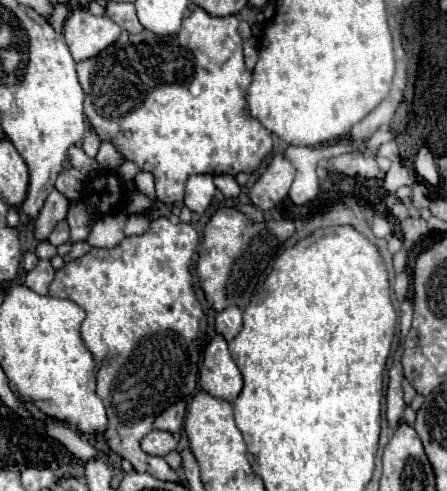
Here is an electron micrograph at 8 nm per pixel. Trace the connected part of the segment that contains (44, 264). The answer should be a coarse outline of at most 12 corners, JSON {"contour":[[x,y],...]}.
{"contour":[[39,260],[27,272],[25,284],[47,294],[55,270],[49,260]]}

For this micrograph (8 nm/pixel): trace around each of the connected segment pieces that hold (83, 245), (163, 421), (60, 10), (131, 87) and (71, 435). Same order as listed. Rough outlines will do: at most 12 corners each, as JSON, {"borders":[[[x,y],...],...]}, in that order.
{"borders":[[[87,241],[73,244],[65,263],[80,258],[91,250]],[[175,402],[155,418],[157,430],[181,432],[187,402]],[[59,2],[54,7],[50,23],[57,32],[62,32],[68,8]],[[235,16],[121,36],[77,64],[101,142],[163,204],[255,174]],[[59,420],[45,424],[73,456],[87,462],[97,450]]]}

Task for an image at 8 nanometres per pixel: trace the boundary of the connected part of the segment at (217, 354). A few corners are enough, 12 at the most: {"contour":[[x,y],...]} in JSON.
{"contour":[[223,336],[205,350],[199,386],[233,402],[243,388]]}

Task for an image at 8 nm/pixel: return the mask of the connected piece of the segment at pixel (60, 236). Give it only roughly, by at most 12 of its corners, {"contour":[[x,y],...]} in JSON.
{"contour":[[59,222],[49,234],[53,246],[69,240],[67,222]]}

